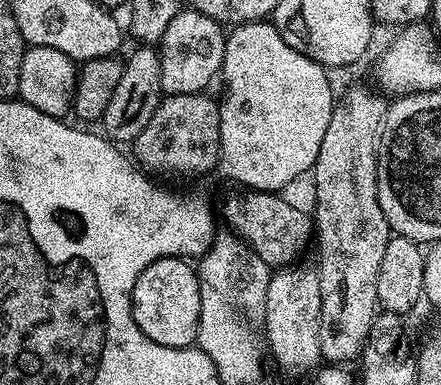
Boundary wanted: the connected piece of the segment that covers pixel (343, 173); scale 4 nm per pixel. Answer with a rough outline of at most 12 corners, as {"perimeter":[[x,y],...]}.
{"perimeter":[[340,94],[312,169],[321,357],[363,353],[392,235],[387,101]]}

